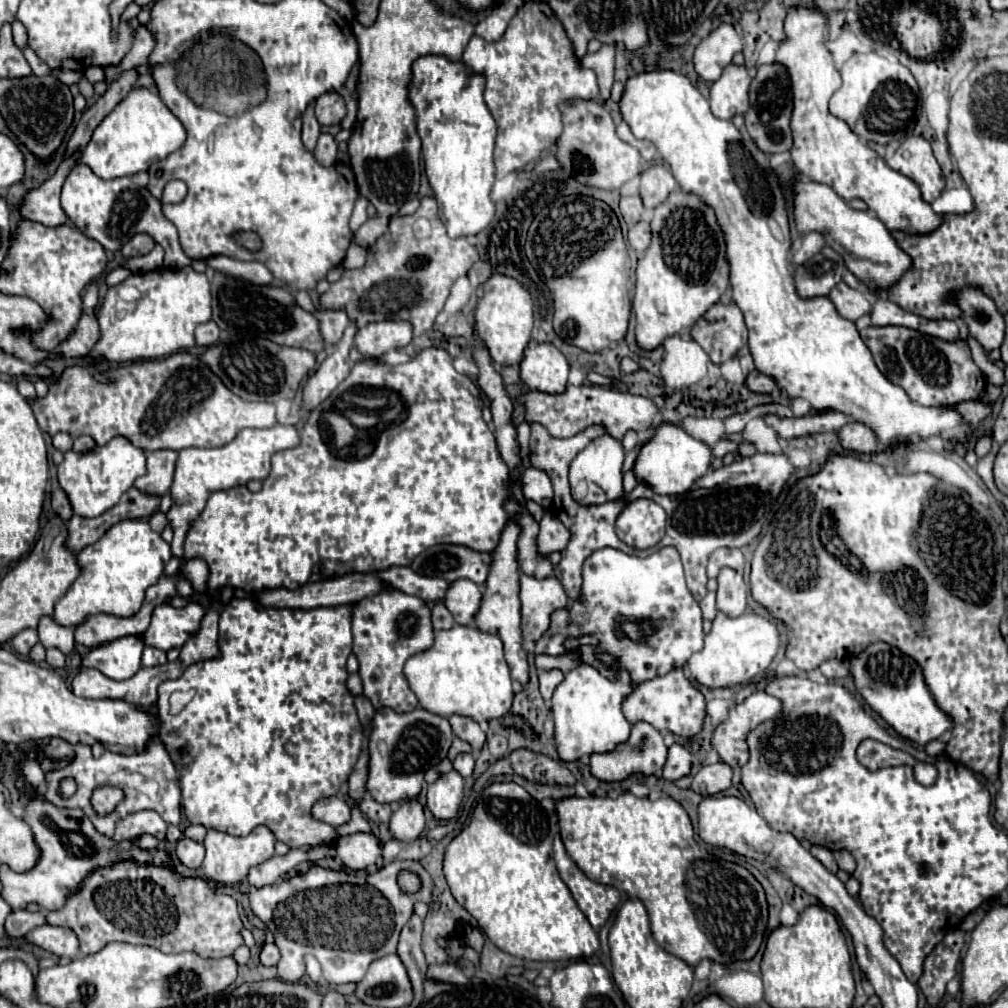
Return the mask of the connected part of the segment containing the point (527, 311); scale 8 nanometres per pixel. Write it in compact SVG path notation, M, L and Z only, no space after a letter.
M491 275L483 283L483 295L475 313L477 337L487 347L491 359L499 365L519 365L523 351L529 345L533 329L533 301L531 295L511 277Z

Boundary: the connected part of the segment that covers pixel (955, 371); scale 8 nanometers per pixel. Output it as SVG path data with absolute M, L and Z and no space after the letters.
M865 327L859 331L863 343L873 353L879 371L895 385L901 385L911 401L919 405L943 405L979 399L987 381L971 359L967 343L947 343L907 327Z

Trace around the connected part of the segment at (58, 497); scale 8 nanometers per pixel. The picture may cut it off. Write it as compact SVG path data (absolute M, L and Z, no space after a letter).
M55 487L55 489L53 489L53 493L51 493L51 503L53 503L53 511L55 511L63 521L69 521L69 519L71 519L73 509L71 509L71 503L69 503L67 493L65 493L61 487Z

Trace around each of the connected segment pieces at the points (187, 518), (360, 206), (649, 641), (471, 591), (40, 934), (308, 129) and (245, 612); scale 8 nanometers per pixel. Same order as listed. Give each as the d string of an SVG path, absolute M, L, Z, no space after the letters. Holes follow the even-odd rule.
M275 425L269 429L241 429L231 443L217 447L217 449L189 447L189 449L179 451L175 479L171 485L173 507L167 513L169 525L173 527L173 533L175 533L171 541L173 557L183 559L183 539L185 539L187 527L197 519L199 511L203 511L211 493L247 485L251 479L263 481L271 471L271 457L277 451L297 447L299 441L301 441L299 431L293 425Z
M359 197L357 203L355 203L355 209L353 209L353 215L351 215L351 229L357 231L365 221L367 221L367 199L365 197Z
M603 547L591 553L583 563L583 585L579 601L553 611L551 625L537 641L535 653L547 653L555 657L567 655L567 637L591 635L599 643L577 647L575 653L579 653L581 663L597 667L611 681L617 679L619 671L629 671L631 683L637 685L641 681L665 675L671 669L683 669L687 659L695 651L703 649L701 621L699 603L693 599L685 585L683 565L675 547L661 547L647 557L627 555L619 549ZM619 617L627 617L637 625L649 621L655 633L633 641L621 629L621 623L617 621ZM599 653L617 657L617 667L597 659Z
M459 579L451 583L447 597L445 597L445 607L451 611L453 619L459 625L469 625L473 623L479 607L481 607L481 589L469 579Z
M53 925L35 927L33 931L29 931L25 935L25 939L41 949L47 949L47 951L59 955L59 957L75 959L79 955L79 939L67 927L53 927Z
M309 103L307 111L303 113L303 143L309 151L315 149L315 143L317 143L317 137L321 133L321 125L317 123L315 119L315 113L313 113L313 107L315 103Z
M233 599L221 613L219 617L219 655L215 659L199 661L193 663L191 667L185 669L185 673L175 679L175 681L165 681L159 685L159 699L157 699L157 717L161 721L159 729L159 739L163 741L171 761L175 763L179 771L179 789L181 789L181 805L187 821L191 825L203 825L205 829L215 829L223 831L229 835L247 835L251 833L257 825L267 825L277 841L283 841L289 847L303 847L303 845L319 845L323 841L333 841L335 839L335 829L323 821L313 819L311 807L315 801L323 797L333 797L341 783L349 779L361 749L363 749L363 727L357 717L355 705L353 705L353 695L347 689L347 657L351 653L351 615L353 609L349 605L341 607L317 607L317 609L265 609L259 611L253 601L249 599ZM177 689L195 689L195 697L187 703L187 707L179 715L169 713L169 695Z

